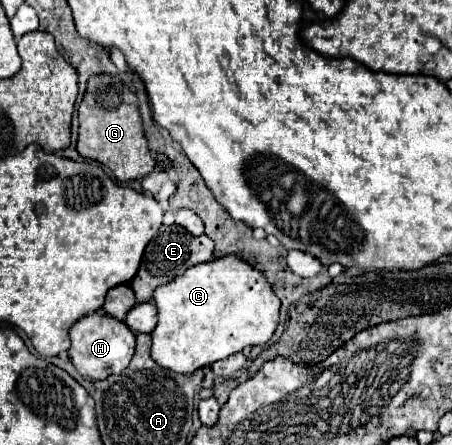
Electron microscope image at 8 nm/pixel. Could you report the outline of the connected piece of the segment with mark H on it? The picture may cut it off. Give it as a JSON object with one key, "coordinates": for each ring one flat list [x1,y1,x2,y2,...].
{"coordinates":[[95,311,93,315,79,319,71,327,69,335,71,335,69,357,75,369,87,381,101,381,113,373,121,373,123,369,129,367,135,353,135,333,127,325,123,325,123,321,117,321,103,311]]}

